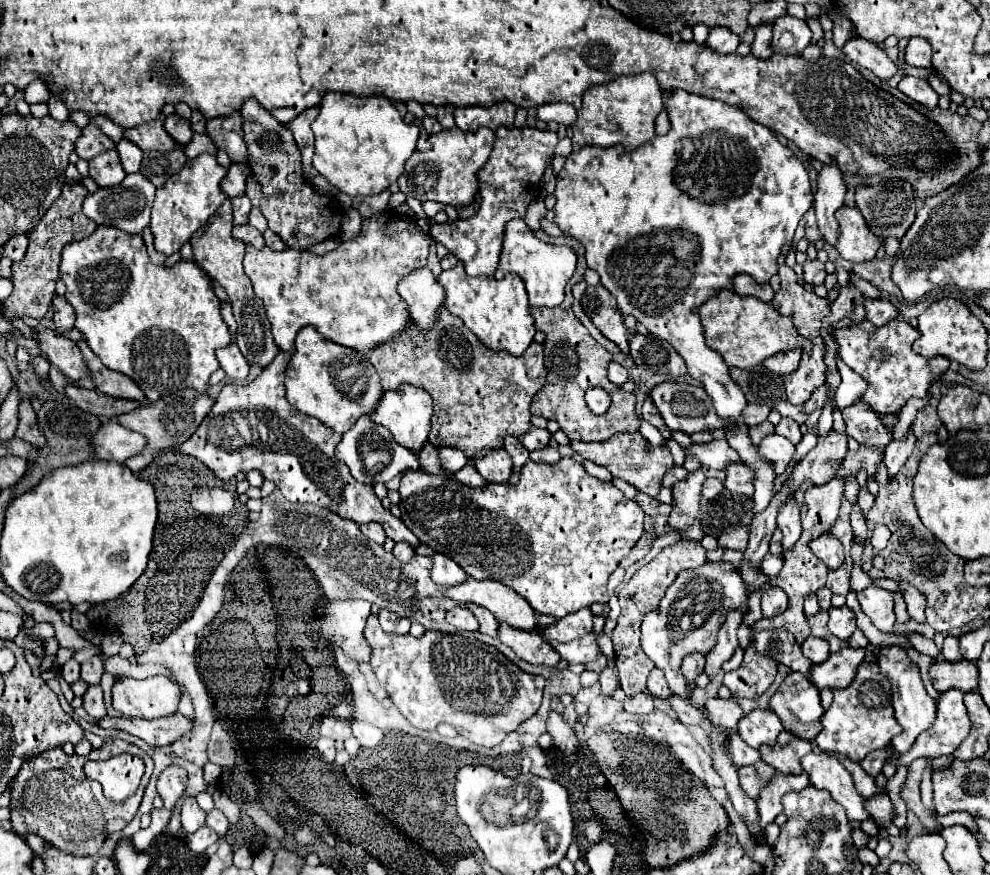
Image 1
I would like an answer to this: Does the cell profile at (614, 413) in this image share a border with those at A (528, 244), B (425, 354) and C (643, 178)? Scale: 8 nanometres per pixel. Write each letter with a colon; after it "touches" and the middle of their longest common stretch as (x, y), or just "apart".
A: touches (567, 280)
B: touches (544, 379)
C: touches (581, 245)

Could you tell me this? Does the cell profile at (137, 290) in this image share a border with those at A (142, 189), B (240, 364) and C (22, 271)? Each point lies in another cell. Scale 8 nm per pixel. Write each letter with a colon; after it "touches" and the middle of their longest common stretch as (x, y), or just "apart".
A: touches (120, 229)
B: touches (219, 348)
C: touches (72, 241)

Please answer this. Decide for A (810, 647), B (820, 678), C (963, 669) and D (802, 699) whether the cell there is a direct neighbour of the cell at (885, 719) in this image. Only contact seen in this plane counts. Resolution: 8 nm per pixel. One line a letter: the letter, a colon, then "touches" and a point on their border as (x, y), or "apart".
A: apart
B: touches (851, 680)
C: apart
D: touches (820, 725)

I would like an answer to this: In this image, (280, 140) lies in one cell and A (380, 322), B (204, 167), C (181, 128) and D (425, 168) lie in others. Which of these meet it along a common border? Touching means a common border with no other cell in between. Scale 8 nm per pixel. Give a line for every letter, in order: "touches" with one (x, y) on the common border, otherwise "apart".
A: touches (297, 249)
B: apart
C: apart
D: apart

